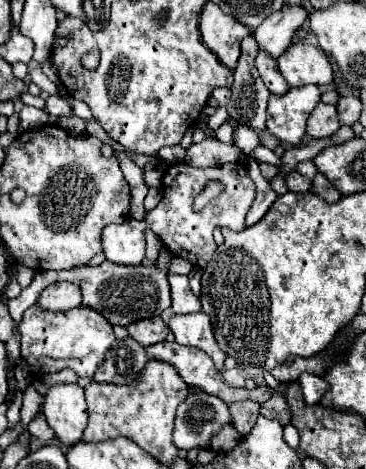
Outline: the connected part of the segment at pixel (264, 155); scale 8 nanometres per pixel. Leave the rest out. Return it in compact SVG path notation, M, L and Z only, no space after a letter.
M259 146L259 148L253 152L253 158L259 160L259 162L267 162L267 164L281 164L281 158L279 158L273 150L269 150L269 148L265 148L265 146Z

